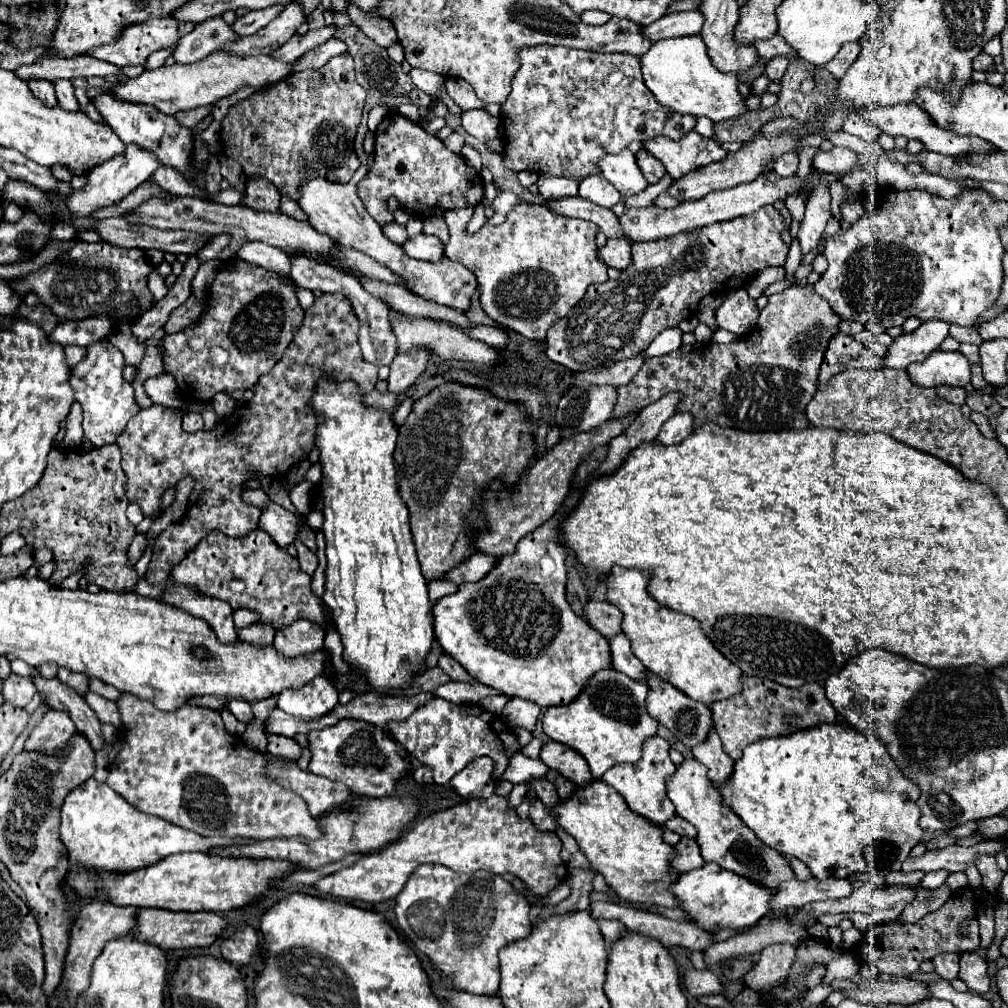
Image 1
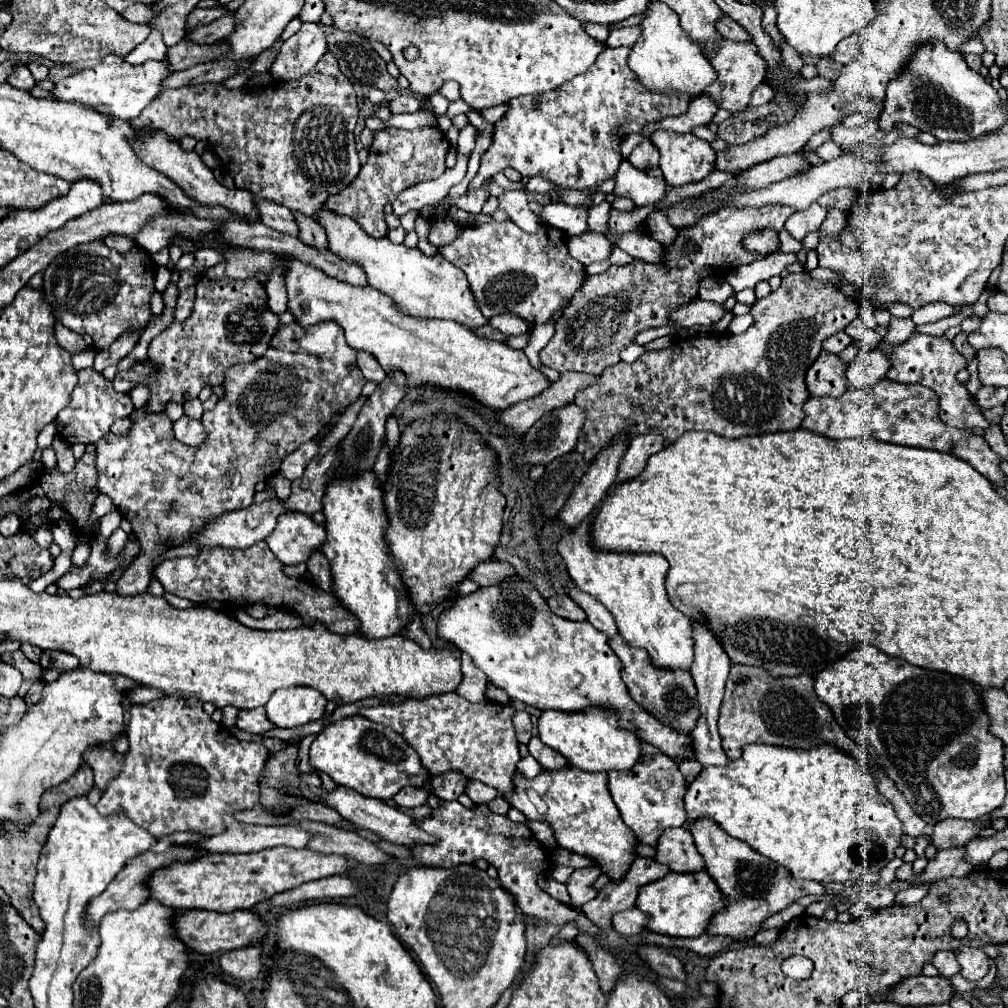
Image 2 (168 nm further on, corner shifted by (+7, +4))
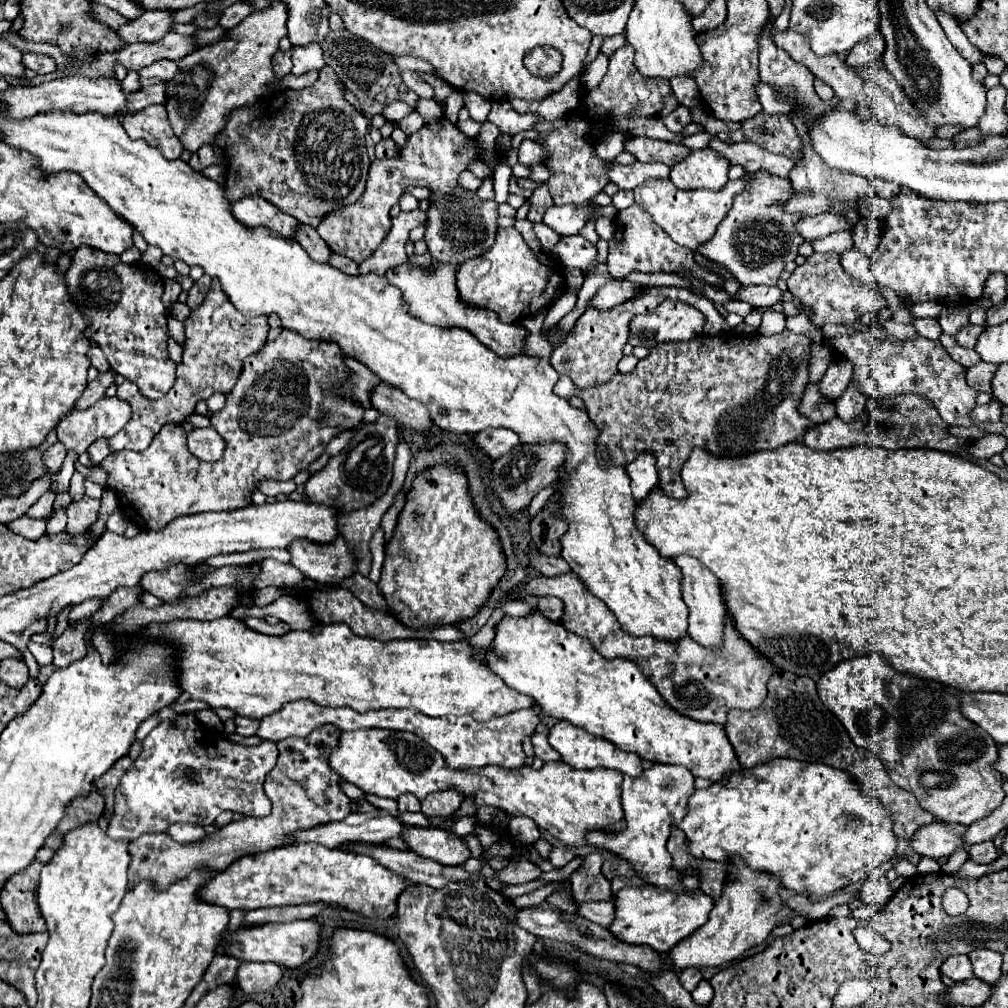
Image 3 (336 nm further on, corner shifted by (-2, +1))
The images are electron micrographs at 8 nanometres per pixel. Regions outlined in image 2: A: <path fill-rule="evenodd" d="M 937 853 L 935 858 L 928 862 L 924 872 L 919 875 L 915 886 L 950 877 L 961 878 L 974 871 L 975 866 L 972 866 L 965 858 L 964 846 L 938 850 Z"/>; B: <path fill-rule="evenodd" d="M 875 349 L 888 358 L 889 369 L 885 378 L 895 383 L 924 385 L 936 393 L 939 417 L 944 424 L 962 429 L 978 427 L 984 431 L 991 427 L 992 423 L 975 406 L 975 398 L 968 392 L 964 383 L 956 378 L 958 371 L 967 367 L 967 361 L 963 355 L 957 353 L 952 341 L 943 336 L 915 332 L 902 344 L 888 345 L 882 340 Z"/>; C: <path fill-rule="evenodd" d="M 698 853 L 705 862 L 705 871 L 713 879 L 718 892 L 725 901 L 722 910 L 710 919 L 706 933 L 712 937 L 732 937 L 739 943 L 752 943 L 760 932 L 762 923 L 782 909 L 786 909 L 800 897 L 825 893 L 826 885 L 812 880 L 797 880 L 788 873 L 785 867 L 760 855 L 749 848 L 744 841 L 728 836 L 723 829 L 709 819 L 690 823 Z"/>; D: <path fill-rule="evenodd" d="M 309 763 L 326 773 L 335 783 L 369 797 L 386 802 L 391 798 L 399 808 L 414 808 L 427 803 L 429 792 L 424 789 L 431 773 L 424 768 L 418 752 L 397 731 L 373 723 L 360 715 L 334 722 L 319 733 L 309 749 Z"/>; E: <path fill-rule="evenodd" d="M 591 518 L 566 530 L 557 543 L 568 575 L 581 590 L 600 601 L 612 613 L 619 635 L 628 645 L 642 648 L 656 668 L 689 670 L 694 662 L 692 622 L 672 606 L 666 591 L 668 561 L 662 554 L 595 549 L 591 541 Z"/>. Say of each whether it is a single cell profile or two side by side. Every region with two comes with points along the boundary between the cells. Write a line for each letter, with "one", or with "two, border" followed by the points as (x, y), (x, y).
A: one
B: one
C: one
D: two, border (422, 786), (406, 785), (393, 798)
E: one

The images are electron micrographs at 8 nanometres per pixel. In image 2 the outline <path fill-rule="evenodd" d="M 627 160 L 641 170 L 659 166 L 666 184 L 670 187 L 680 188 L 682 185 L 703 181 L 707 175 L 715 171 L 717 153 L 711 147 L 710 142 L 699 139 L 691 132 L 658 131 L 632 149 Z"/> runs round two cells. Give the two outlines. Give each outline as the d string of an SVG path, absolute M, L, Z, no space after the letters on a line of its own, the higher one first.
M658 131L649 136L659 152L659 168L664 174L665 182L670 187L680 188L682 185L703 181L707 175L715 171L717 153L710 142L699 139L693 133L675 131Z
M645 138L640 145L632 149L632 153L627 160L634 167L646 170L647 168L655 168L659 166L659 152L652 140Z

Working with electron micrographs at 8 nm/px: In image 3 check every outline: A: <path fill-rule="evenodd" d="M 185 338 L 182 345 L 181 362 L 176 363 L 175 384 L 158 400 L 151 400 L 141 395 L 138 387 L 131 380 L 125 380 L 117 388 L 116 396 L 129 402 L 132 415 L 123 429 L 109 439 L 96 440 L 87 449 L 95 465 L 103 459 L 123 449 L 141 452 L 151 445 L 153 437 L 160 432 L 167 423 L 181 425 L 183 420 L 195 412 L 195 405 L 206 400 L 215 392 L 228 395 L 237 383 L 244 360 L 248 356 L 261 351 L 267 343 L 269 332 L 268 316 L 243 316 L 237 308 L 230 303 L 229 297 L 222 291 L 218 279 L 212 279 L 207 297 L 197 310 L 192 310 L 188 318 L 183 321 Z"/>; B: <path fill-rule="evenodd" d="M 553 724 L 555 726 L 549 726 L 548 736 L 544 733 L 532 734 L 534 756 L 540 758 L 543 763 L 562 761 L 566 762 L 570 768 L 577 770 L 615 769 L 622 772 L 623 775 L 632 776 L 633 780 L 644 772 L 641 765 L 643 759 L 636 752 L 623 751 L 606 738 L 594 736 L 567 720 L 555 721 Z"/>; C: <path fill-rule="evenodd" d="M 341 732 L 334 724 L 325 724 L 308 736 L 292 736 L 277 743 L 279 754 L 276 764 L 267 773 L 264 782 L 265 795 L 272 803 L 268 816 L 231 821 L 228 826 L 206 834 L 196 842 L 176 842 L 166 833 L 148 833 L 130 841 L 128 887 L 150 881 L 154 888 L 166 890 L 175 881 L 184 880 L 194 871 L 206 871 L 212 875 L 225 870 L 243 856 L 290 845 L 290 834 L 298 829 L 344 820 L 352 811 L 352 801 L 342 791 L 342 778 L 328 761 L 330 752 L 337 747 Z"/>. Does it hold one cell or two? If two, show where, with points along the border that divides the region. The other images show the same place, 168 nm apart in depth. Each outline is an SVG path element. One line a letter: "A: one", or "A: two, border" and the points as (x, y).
A: one
B: two, border (548, 736), (548, 743), (560, 755), (562, 760)
C: one

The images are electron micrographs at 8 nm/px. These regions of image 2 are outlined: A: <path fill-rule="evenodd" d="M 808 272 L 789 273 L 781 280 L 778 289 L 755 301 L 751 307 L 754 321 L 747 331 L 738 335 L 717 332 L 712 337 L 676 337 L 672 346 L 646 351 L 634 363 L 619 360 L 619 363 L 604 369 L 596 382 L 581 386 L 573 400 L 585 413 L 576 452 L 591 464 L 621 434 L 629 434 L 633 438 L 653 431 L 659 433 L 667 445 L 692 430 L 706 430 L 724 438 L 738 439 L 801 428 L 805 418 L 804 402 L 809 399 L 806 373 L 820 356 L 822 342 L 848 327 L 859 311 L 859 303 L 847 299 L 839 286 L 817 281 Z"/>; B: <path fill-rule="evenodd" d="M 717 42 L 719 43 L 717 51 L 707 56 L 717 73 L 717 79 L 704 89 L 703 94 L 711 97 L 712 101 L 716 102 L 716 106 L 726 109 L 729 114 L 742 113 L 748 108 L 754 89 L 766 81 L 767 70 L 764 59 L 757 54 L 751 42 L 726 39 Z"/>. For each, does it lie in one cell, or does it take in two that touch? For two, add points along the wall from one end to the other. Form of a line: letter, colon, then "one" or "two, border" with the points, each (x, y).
A: one
B: one

